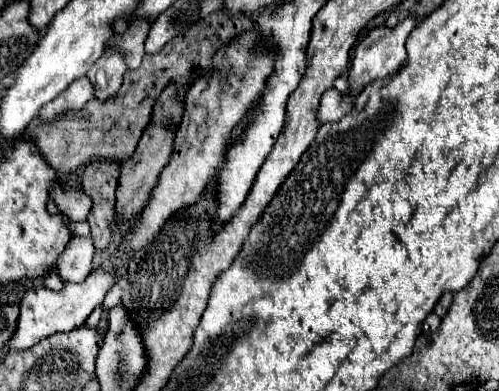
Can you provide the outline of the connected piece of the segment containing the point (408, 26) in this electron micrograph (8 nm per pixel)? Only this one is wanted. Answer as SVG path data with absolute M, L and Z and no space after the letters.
M409 17L405 21L401 21L397 27L389 29L389 27L375 27L369 31L369 35L357 45L355 49L355 57L351 61L351 71L349 71L349 93L351 91L361 91L363 87L367 87L369 83L373 83L375 79L385 79L393 73L397 73L405 61L405 41L409 37L409 33L413 31L413 27L417 25L417 19Z

